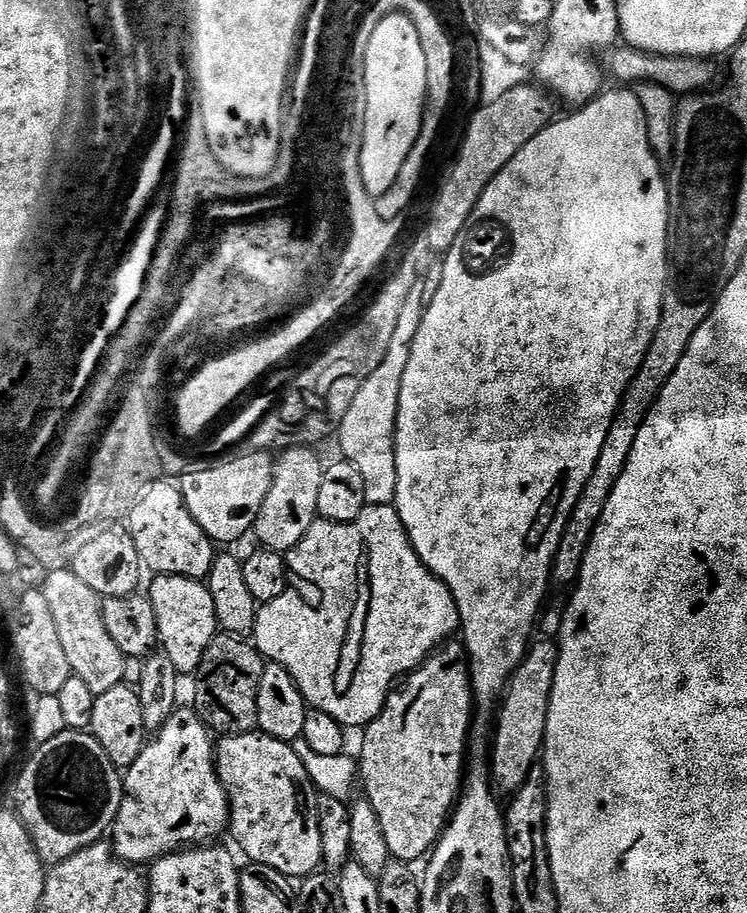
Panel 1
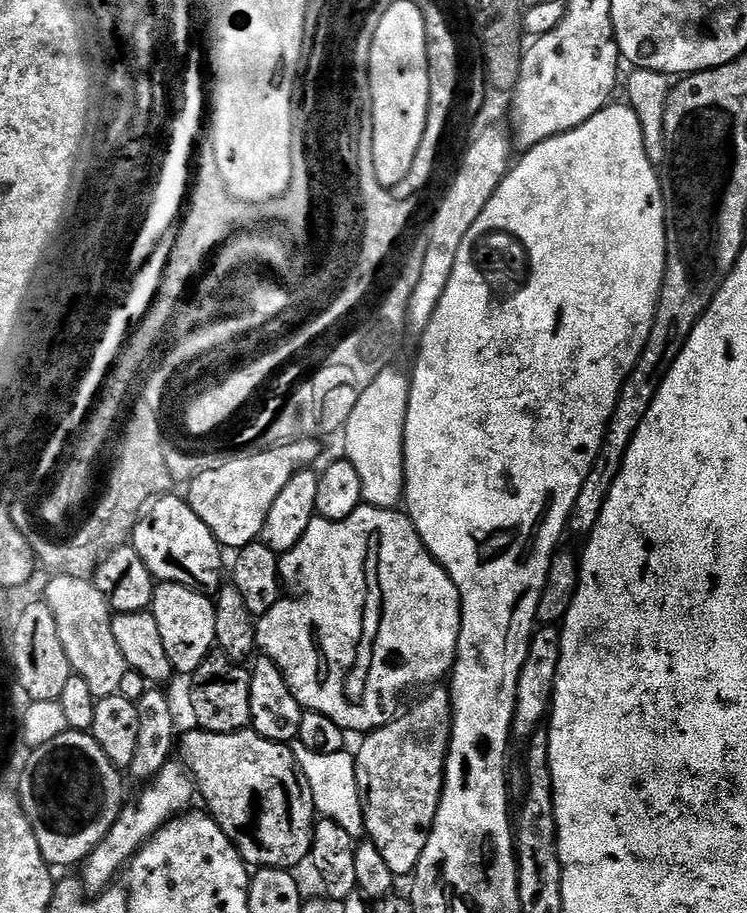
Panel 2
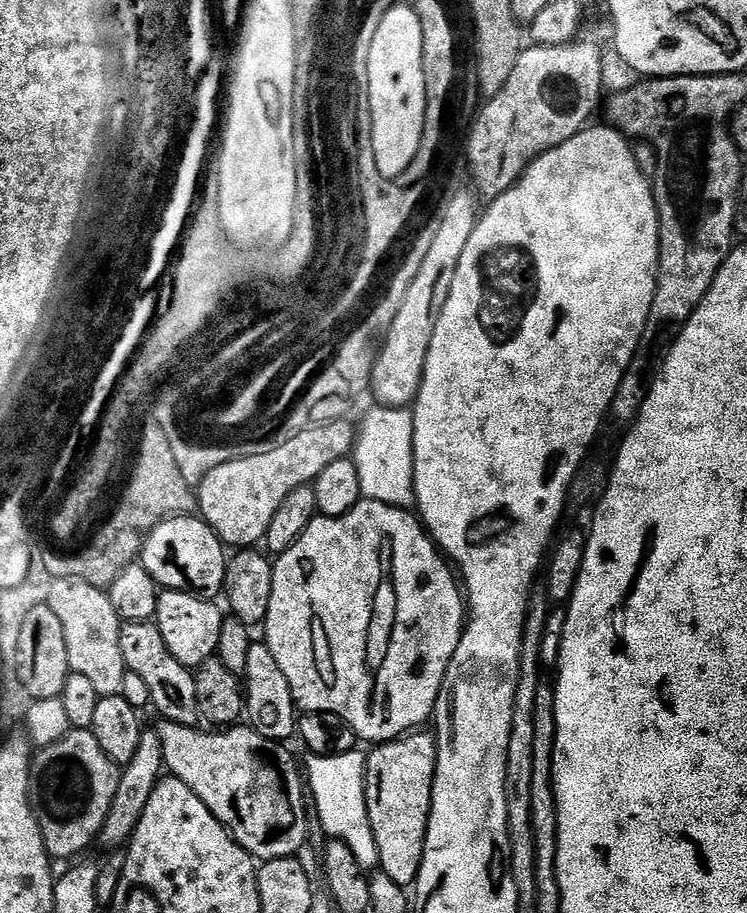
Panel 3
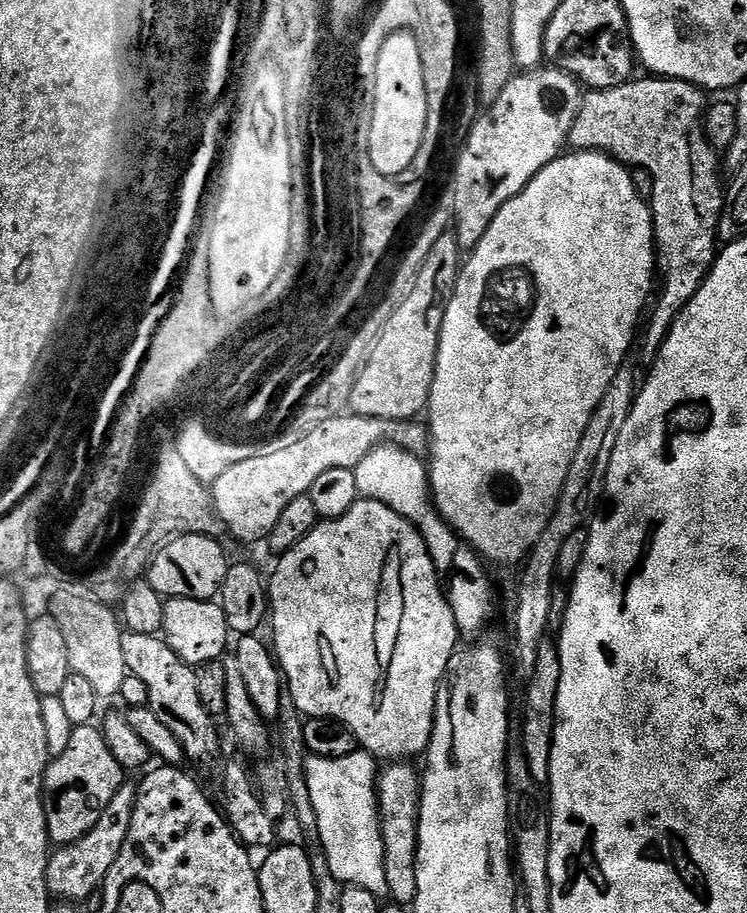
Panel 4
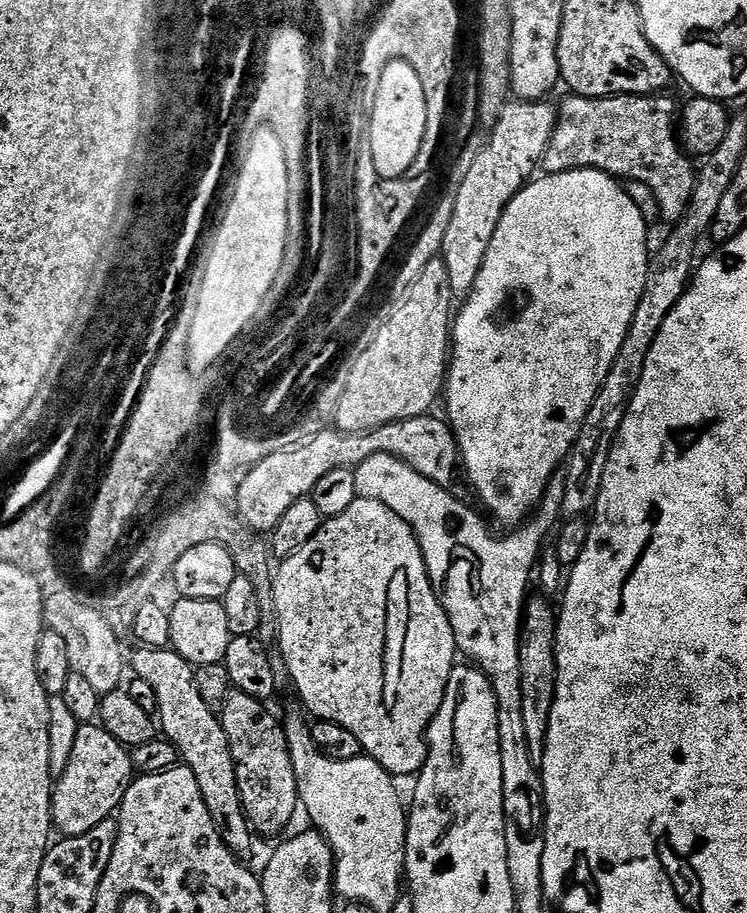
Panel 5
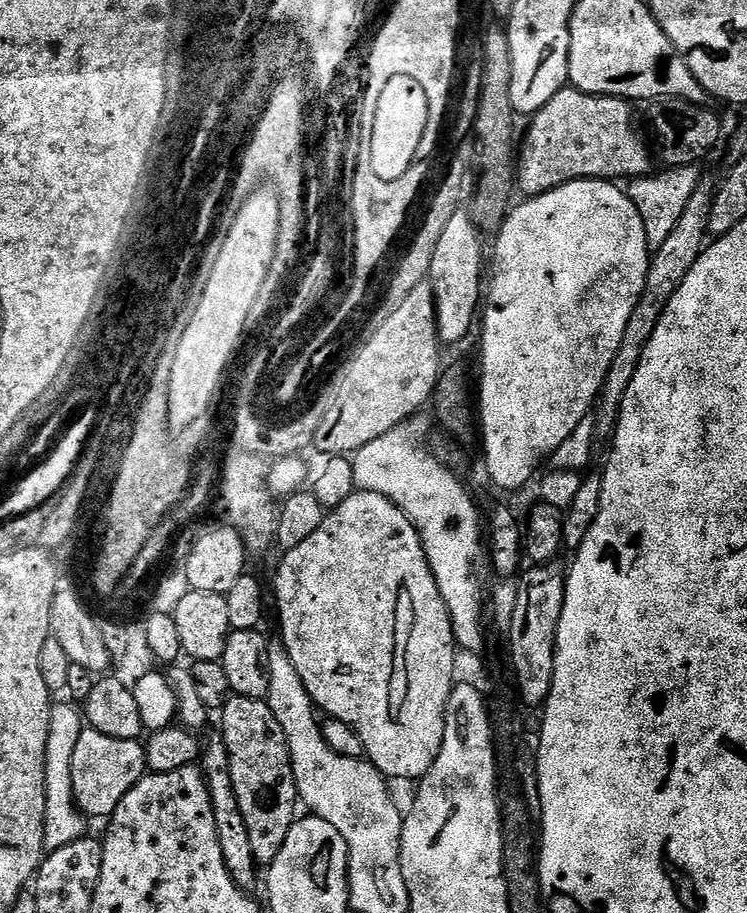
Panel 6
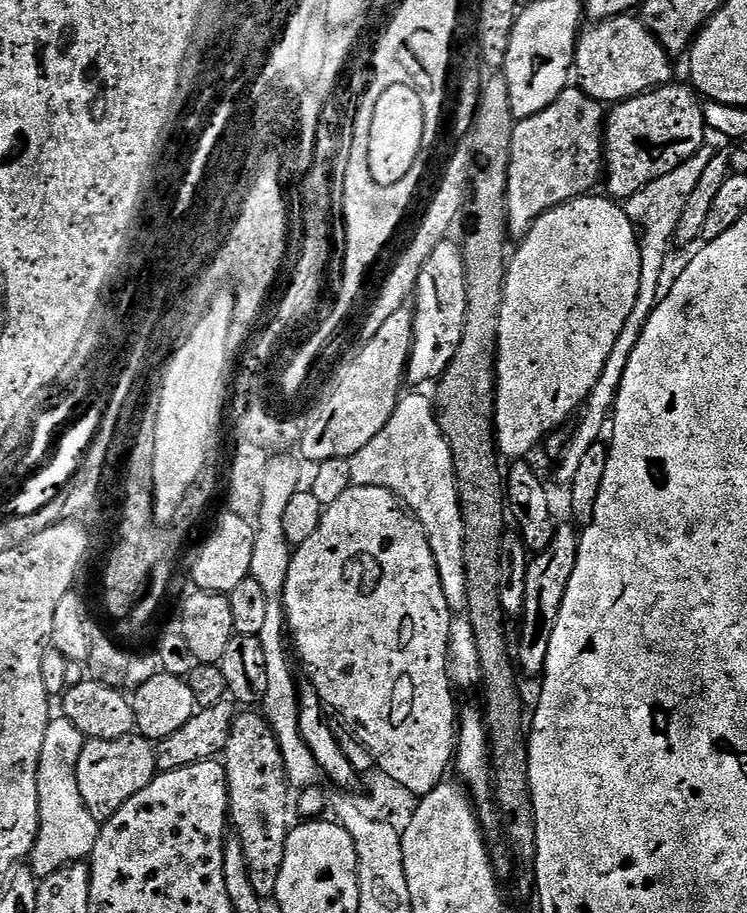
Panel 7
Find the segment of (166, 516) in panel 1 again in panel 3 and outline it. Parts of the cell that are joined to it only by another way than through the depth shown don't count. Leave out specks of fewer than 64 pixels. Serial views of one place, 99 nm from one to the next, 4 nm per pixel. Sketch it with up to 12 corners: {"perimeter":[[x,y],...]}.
{"perimeter":[[199,515],[170,516],[138,560],[169,592],[223,593],[226,546]]}

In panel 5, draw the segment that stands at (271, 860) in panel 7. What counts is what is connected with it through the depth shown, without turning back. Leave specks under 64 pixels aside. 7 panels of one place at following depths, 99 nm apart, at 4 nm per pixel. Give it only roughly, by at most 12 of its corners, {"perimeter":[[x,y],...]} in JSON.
{"perimeter":[[233,690],[218,715],[253,833],[301,803],[283,723]]}

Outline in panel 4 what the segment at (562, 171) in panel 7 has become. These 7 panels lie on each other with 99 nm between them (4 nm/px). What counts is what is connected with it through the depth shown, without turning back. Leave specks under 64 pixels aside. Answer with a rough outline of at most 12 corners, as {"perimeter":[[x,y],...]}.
{"perimeter":[[705,89],[589,91],[568,143],[654,178],[659,354],[718,255],[726,192]]}

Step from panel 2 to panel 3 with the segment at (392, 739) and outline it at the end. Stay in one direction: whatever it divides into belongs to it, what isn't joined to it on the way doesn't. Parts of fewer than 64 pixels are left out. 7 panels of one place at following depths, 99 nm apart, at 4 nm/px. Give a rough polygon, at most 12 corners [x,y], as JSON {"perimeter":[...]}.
{"perimeter":[[413,730],[364,761],[378,868],[418,878],[436,737]]}

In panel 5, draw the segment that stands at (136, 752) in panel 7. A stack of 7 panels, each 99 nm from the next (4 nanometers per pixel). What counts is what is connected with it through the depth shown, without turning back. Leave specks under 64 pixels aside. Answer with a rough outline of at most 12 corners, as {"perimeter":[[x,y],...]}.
{"perimeter":[[82,724],[52,789],[61,837],[94,830],[124,801],[132,754]]}

